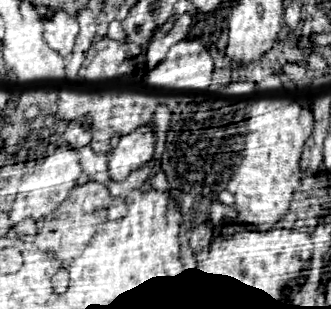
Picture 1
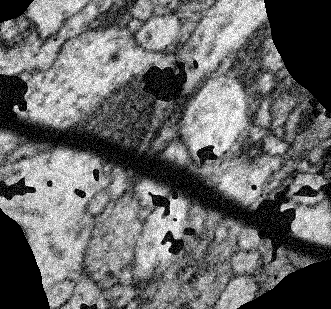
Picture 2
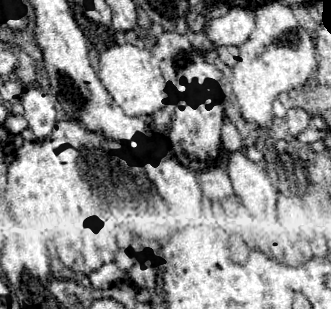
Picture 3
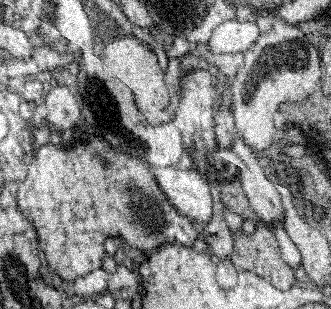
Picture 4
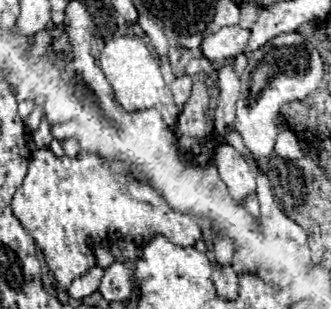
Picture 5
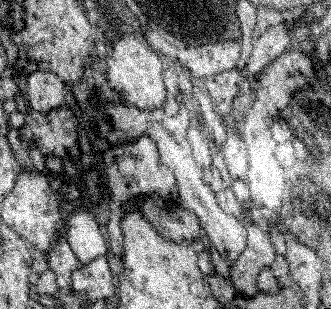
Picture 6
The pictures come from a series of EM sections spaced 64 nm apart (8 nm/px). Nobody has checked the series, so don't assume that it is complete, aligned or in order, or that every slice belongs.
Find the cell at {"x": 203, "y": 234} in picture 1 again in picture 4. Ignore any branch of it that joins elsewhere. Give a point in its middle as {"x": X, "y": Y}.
{"x": 122, "y": 285}

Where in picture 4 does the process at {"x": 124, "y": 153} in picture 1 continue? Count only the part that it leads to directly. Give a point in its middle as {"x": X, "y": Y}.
{"x": 188, "y": 192}

